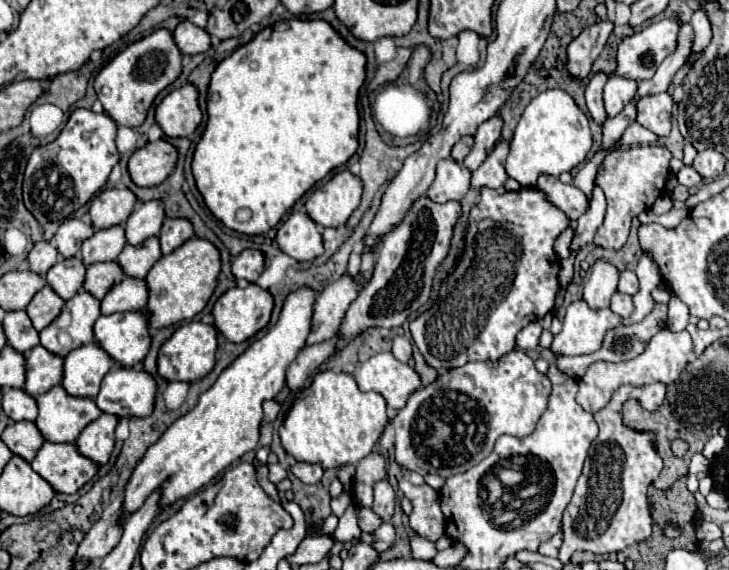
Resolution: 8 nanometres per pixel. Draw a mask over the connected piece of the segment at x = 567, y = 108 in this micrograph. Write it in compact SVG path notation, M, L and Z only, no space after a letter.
M549 89L539 93L523 111L519 125L509 143L507 175L519 185L533 187L539 175L559 177L565 171L577 167L591 149L591 129L585 113L575 101L561 89Z

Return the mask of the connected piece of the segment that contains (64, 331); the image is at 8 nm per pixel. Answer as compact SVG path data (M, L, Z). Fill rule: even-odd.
M81 289L65 303L65 311L69 313L67 327L59 327L59 323L53 321L39 333L41 345L61 357L93 341L93 323L101 315L101 301L93 299L89 291Z

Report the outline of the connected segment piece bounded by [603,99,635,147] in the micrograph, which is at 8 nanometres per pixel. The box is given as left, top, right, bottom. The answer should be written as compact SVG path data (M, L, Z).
M635 99L617 117L607 119L603 123L603 147L611 147L633 121L635 121Z

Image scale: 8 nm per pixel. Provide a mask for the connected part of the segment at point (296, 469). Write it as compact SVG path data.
M295 463L291 465L291 473L303 483L317 483L323 477L323 469L313 463Z

